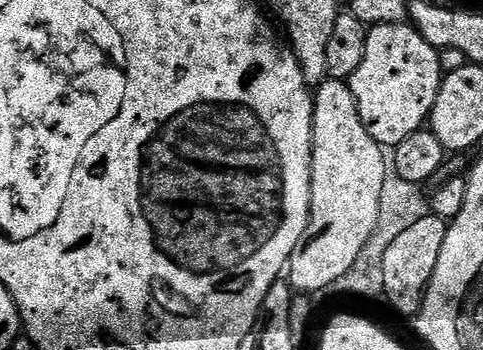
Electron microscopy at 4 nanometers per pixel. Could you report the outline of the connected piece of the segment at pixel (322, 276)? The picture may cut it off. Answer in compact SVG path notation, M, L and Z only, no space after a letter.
M326 79L317 86L316 92L313 94L314 99L314 153L310 157L310 222L306 228L306 234L302 236L302 242L294 249L294 254L290 256L288 266L288 275L290 273L290 285L302 295L311 295L310 293L318 293L321 289L337 286L340 275L344 275L344 271L348 271L348 267L352 267L352 263L356 263L356 255L360 255L360 251L364 251L364 247L368 243L368 239L372 235L372 231L378 226L378 212L380 211L380 195L382 188L388 176L388 157L384 154L383 146L378 144L376 138L369 133L366 125L360 119L358 114L358 104L352 95L349 84L342 79Z

